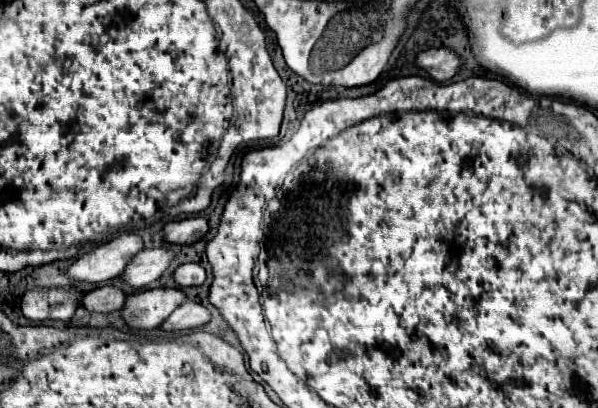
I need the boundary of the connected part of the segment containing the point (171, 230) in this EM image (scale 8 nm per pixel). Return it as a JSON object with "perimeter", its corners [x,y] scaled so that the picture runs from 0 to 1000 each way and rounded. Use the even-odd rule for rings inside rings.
{"perimeter":[[[316,532],[303,542],[286,542],[273,556],[273,591],[286,600],[319,600],[346,571],[346,537]]]}

